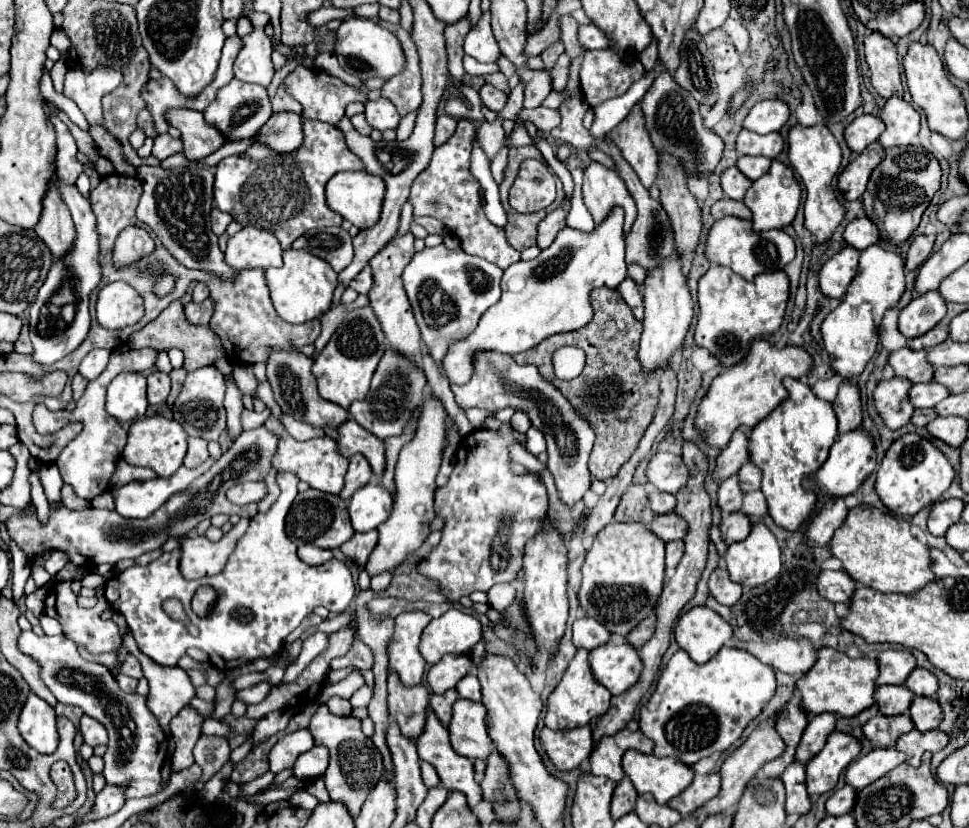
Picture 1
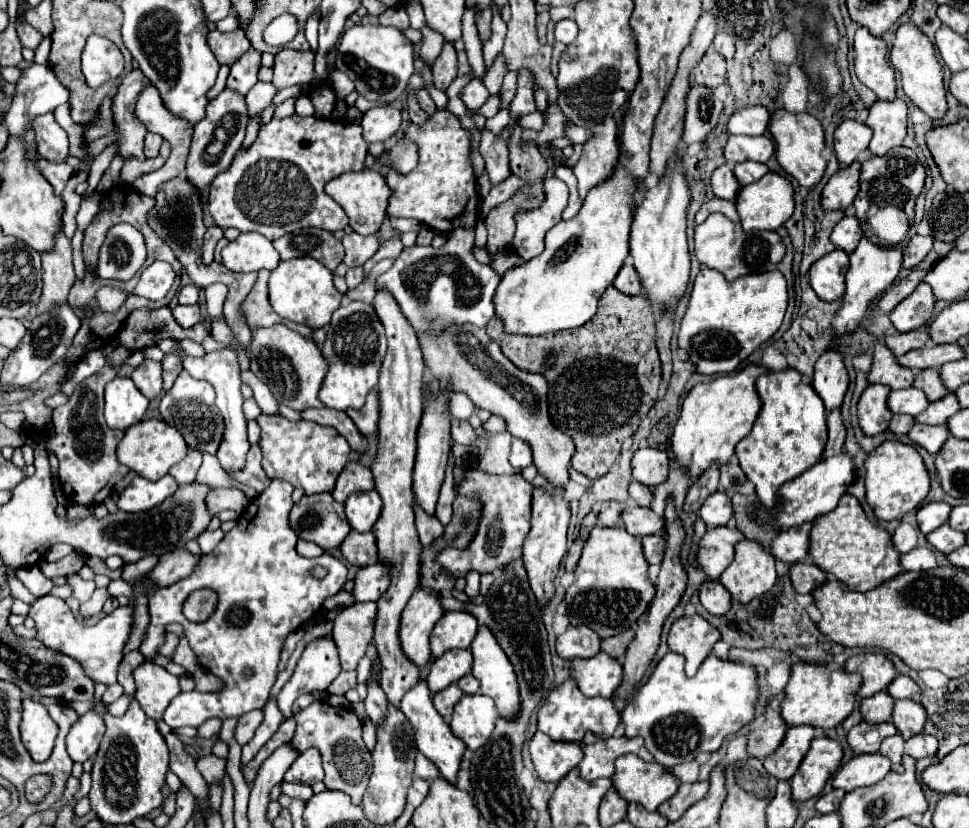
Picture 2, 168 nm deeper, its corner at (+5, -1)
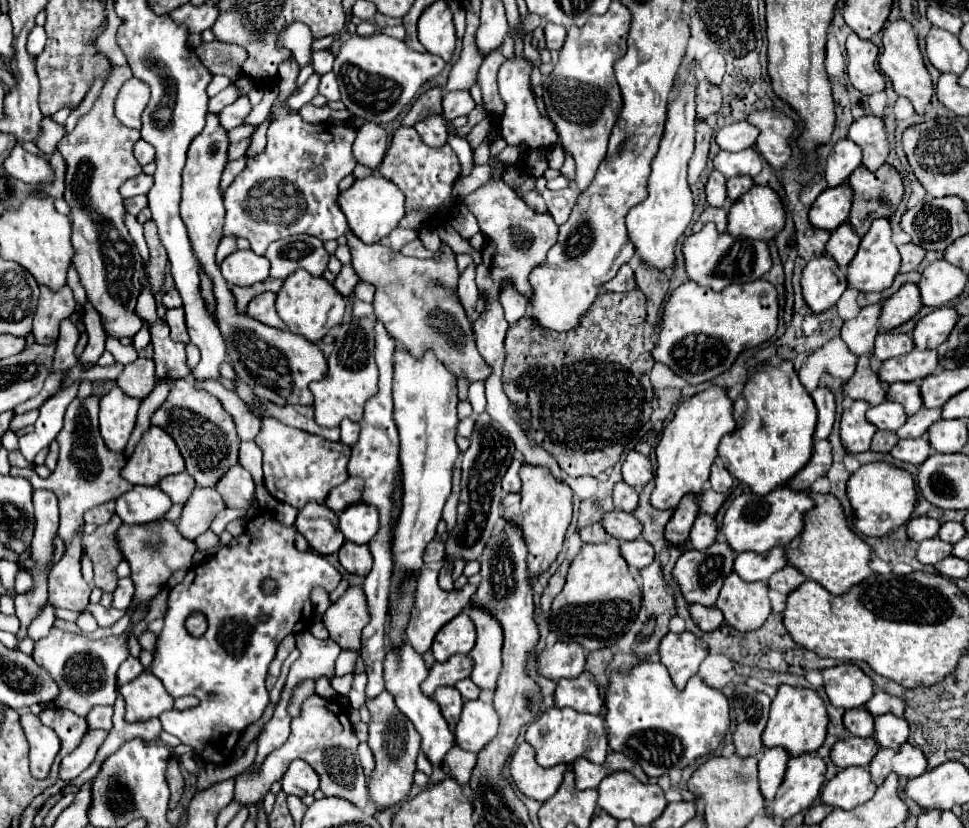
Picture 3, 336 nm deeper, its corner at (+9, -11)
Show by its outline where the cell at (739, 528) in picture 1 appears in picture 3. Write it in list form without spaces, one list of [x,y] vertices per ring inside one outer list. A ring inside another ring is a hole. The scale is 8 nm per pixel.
[[[714,542],[714,544],[712,544],[710,548],[706,548],[706,550],[694,550],[694,548],[686,550],[686,552],[678,558],[672,574],[674,574],[674,578],[678,580],[678,584],[680,584],[680,588],[682,588],[682,594],[684,594],[684,598],[688,600],[688,604],[698,602],[698,604],[702,604],[702,606],[712,606],[714,600],[718,598],[718,592],[720,592],[726,576],[728,576],[728,574],[732,572],[732,568],[734,568],[734,558],[736,558],[736,554],[734,554],[734,550],[730,548],[730,544],[726,544],[726,542]]]

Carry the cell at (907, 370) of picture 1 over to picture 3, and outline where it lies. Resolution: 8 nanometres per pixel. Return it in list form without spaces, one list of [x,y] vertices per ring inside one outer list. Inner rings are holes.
[[[862,356],[854,378],[844,384],[844,394],[852,400],[866,400],[870,406],[882,404],[886,400],[886,386],[880,376],[872,370],[872,356]]]

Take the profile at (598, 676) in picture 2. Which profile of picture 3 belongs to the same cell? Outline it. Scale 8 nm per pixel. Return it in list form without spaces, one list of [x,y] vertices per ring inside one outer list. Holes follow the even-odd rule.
[[[582,672],[582,676],[574,680],[560,680],[554,696],[556,706],[572,708],[578,712],[600,714],[604,706],[604,692],[590,672]]]

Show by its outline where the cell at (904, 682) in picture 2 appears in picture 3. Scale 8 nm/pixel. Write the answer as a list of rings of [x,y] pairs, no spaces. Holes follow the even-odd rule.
[[[874,692],[874,696],[868,700],[866,704],[866,710],[872,714],[872,716],[882,716],[882,714],[896,714],[896,716],[904,716],[904,710],[906,710],[906,702],[898,696],[892,696],[888,692]]]

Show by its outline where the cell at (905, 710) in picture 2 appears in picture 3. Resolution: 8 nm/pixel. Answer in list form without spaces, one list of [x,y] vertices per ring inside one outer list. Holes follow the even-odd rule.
[[[882,714],[876,718],[876,742],[882,748],[900,748],[908,736],[910,736],[910,728],[906,718],[898,718],[894,714]]]

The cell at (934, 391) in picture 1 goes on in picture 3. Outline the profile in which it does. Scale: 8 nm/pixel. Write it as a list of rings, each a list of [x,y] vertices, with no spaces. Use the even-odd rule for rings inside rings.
[[[886,400],[886,402],[878,404],[878,406],[872,406],[866,412],[866,418],[872,424],[876,424],[876,428],[880,428],[880,430],[896,430],[906,422],[908,416],[906,416],[902,404]]]

